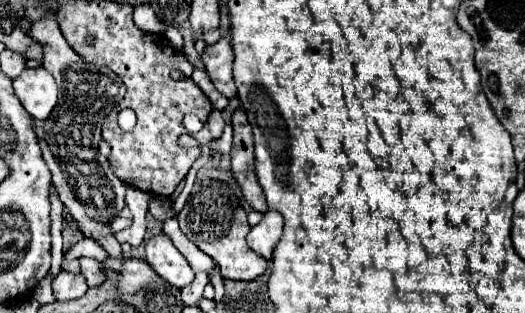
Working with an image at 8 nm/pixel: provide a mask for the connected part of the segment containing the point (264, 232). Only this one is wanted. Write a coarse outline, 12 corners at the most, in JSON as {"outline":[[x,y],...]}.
{"outline":[[264,213],[246,241],[252,251],[270,261],[280,237],[282,215]]}

